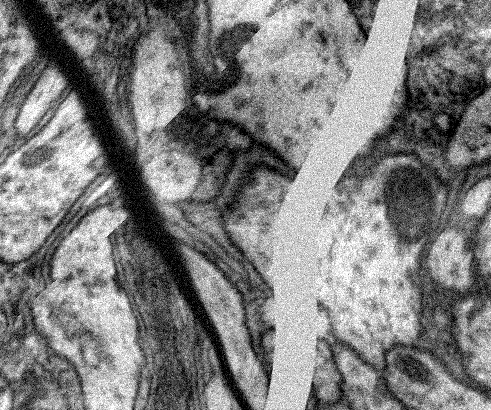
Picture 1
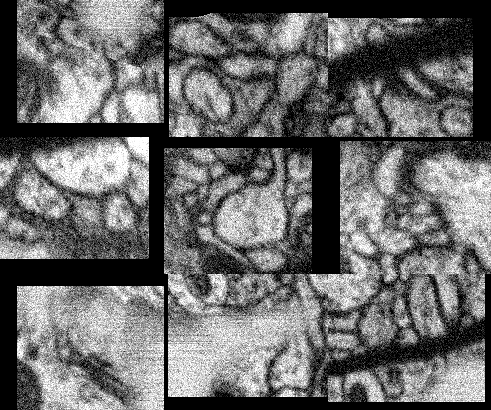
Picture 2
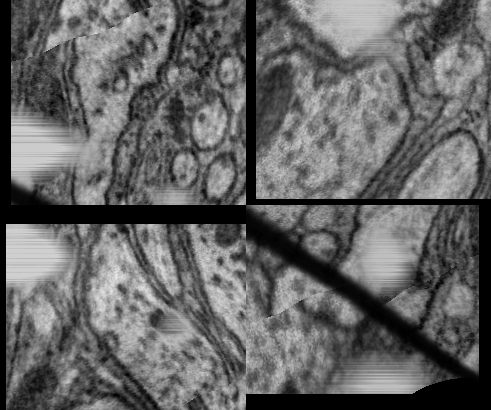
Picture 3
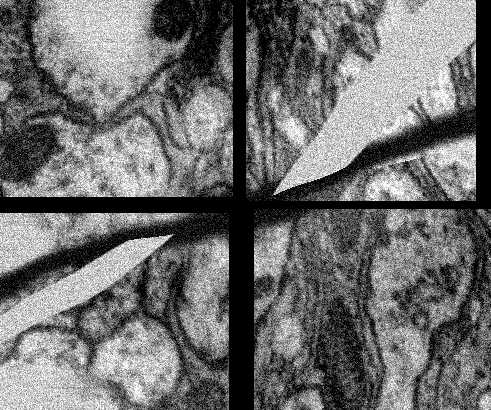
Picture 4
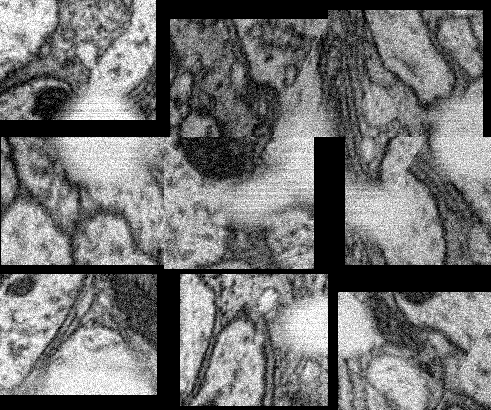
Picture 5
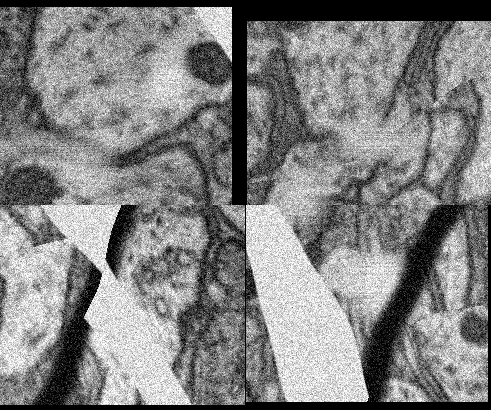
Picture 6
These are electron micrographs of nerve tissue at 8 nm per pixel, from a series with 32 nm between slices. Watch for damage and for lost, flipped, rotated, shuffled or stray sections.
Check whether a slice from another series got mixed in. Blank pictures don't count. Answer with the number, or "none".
2

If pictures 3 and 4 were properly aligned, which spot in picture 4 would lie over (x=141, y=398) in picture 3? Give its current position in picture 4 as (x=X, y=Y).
(x=431, y=183)

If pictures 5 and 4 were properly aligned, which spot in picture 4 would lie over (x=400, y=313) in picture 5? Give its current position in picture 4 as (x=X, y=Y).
(x=192, y=44)

